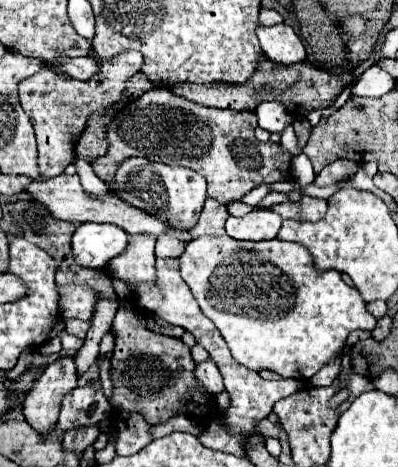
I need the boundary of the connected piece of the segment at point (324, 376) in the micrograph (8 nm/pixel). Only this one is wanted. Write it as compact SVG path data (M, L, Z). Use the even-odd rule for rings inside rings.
M333 359L333 361L331 361L329 365L325 365L317 375L313 375L313 377L309 379L309 383L311 383L311 385L317 385L317 387L329 385L331 381L335 381L335 377L337 377L337 373L339 373L339 367L341 367L341 361Z

